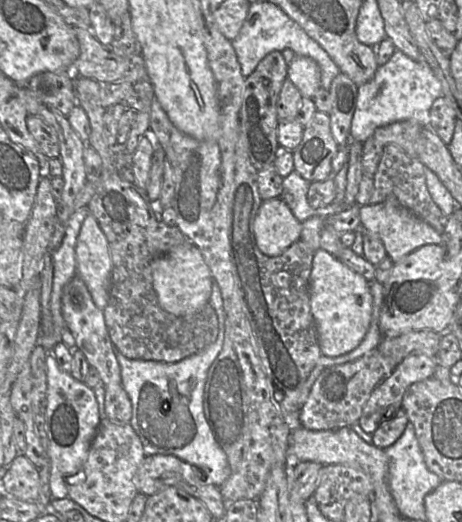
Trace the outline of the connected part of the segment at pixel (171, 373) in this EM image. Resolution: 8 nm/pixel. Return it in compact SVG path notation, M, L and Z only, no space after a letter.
M214 281L208 305L213 307L217 313L219 335L217 340L203 351L176 363L130 359L117 351L116 357L121 370L121 385L132 405L130 424L142 443L145 456L155 454L175 456L197 467L203 474L206 483L220 487L229 478L231 468L226 453L218 444L203 413L203 391L207 372L222 349L225 327L223 300L219 287Z

